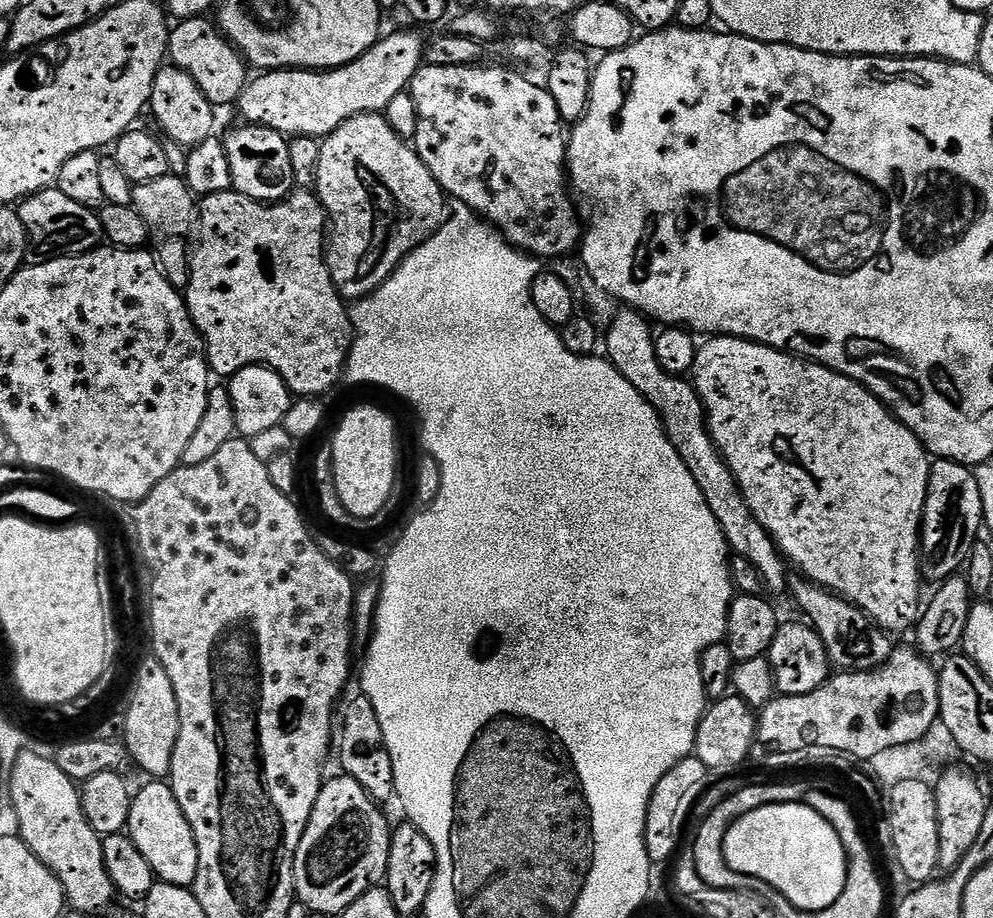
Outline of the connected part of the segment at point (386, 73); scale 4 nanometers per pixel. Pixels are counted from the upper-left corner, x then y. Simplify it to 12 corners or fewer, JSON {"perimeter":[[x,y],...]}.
{"perimeter":[[392,32],[331,70],[268,70],[238,109],[286,138],[383,113],[425,63]]}

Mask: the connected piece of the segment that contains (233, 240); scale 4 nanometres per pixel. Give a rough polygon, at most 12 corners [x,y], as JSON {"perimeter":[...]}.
{"perimeter":[[319,196],[198,204],[188,312],[213,373],[341,383],[352,317]]}

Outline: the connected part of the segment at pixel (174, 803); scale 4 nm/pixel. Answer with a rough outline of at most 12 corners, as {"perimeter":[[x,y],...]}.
{"perimeter":[[171,783],[133,795],[126,835],[157,881],[192,887],[194,830]]}

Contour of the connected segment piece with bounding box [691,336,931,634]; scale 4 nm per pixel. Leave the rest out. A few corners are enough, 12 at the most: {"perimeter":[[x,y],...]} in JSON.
{"perimeter":[[741,336],[691,370],[801,577],[922,615],[930,453],[849,376]]}

